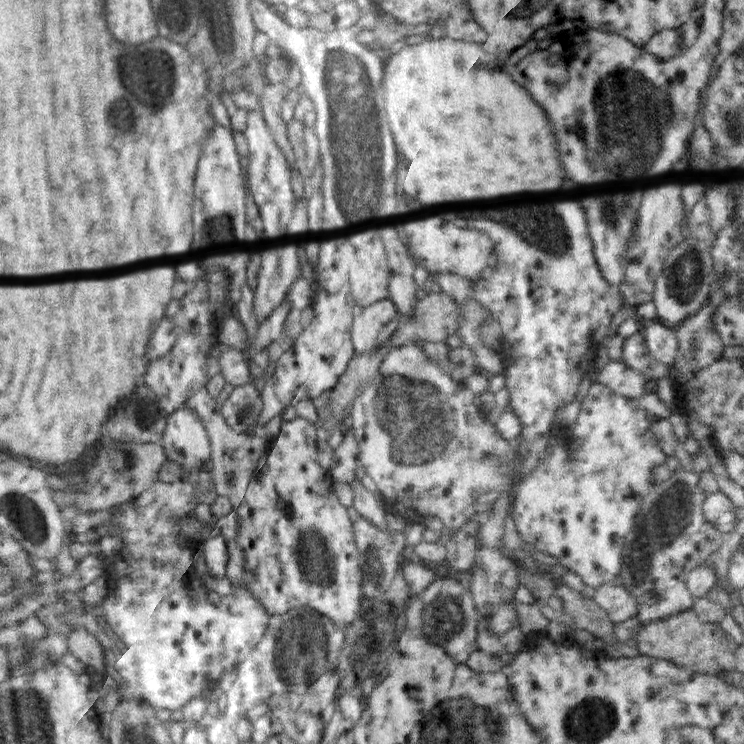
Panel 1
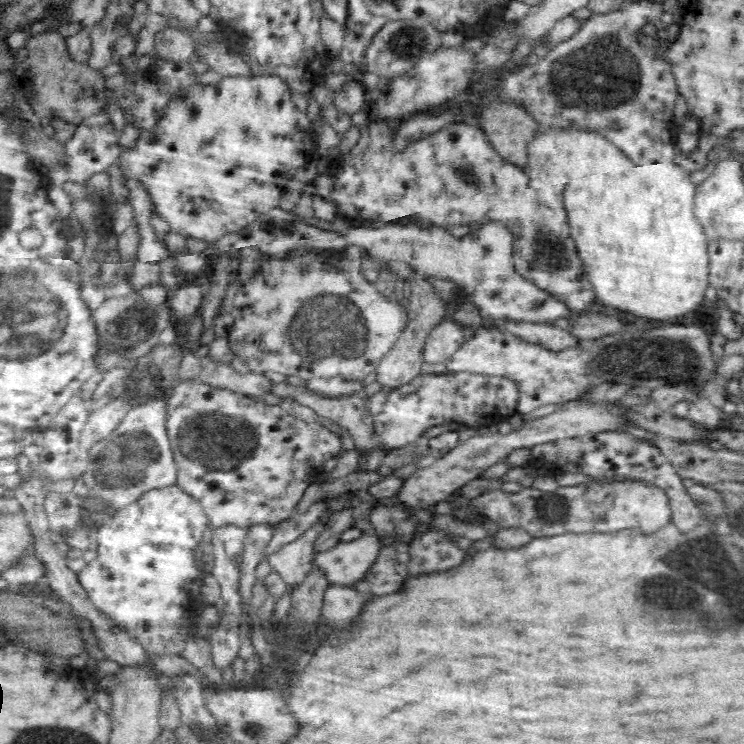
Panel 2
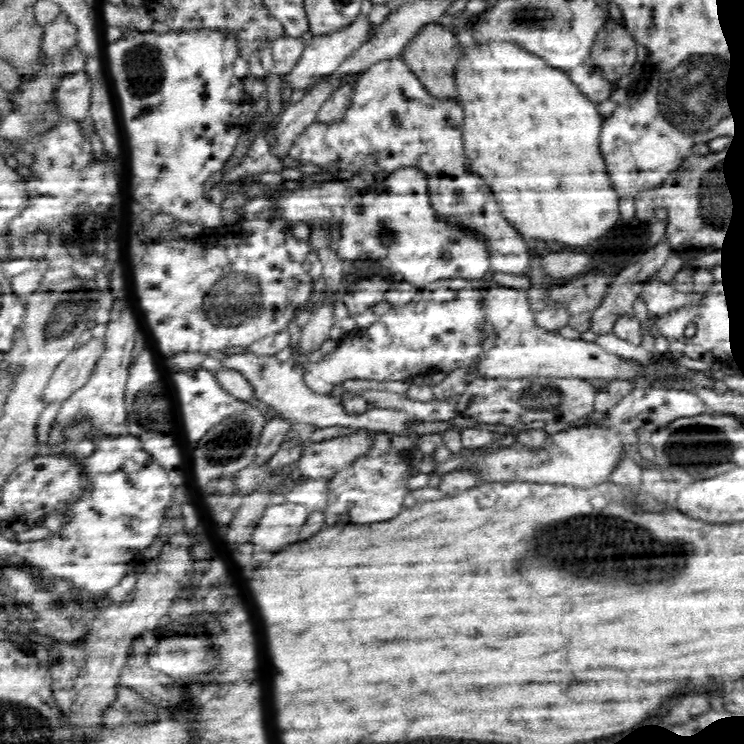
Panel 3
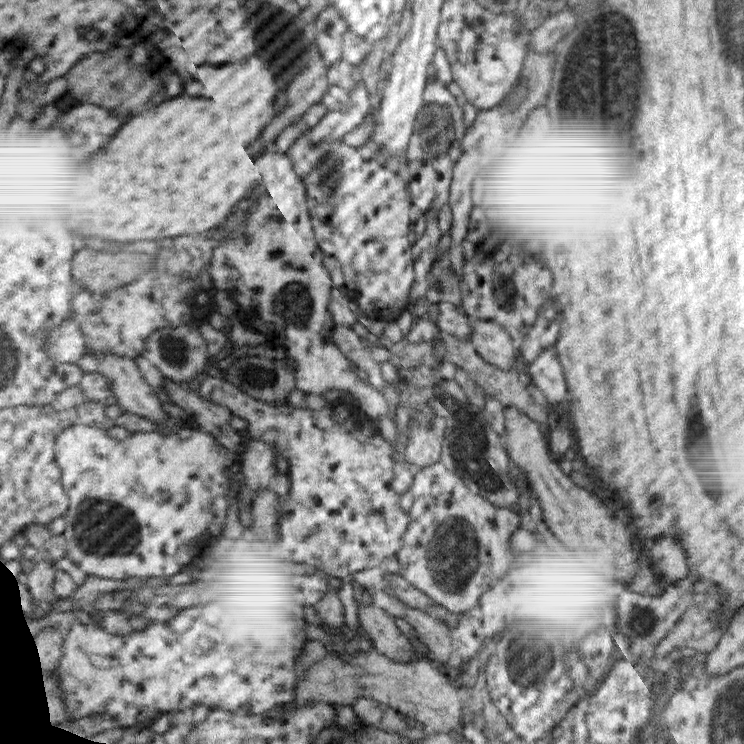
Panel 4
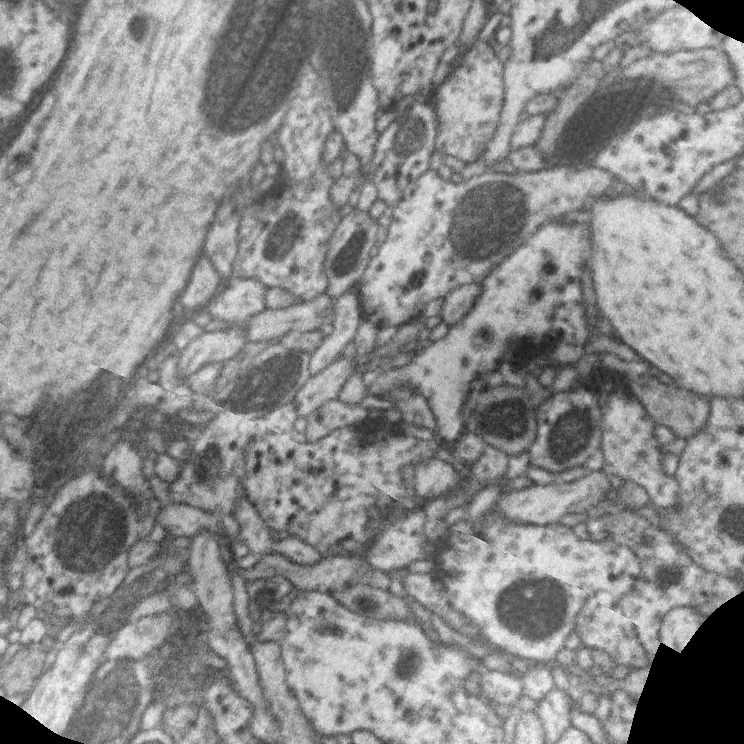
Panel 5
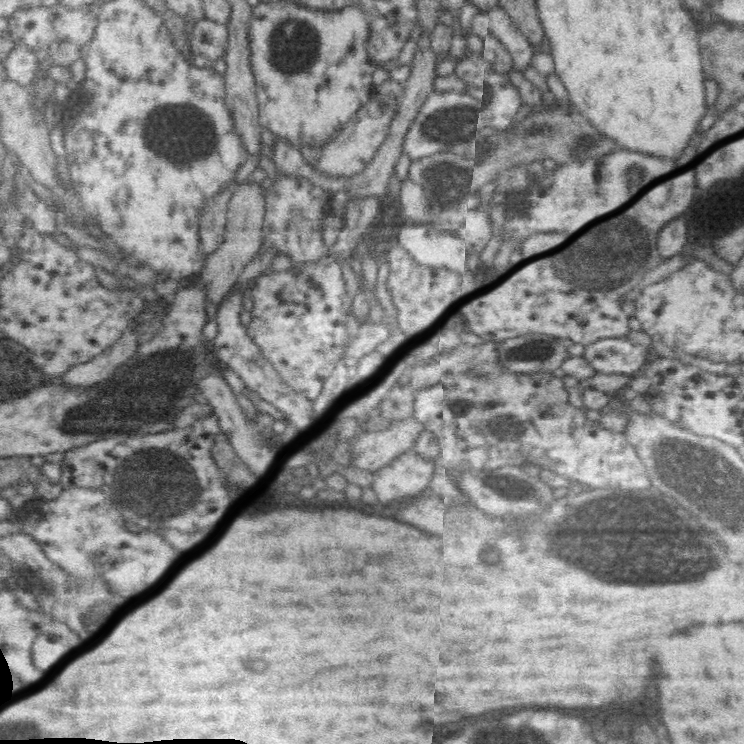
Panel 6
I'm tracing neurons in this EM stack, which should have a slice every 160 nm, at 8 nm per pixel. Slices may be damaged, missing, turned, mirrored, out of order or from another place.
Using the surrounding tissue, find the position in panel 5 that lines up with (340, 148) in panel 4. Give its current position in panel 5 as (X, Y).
(483, 193)

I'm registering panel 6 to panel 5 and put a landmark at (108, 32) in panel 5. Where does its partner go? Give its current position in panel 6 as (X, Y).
(594, 683)

